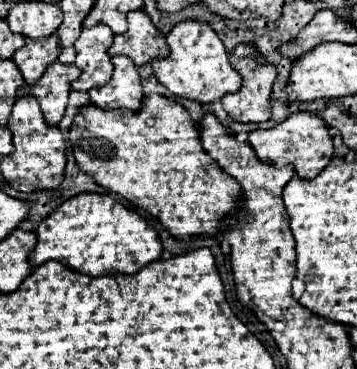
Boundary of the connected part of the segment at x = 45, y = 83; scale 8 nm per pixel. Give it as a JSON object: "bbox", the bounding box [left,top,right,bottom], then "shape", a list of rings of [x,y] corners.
{"bbox":[29,61,79,125],"shape":[[[55,61],[47,67],[47,73],[29,87],[29,93],[41,105],[43,117],[47,125],[57,125],[67,109],[67,97],[71,91],[71,81],[79,77],[79,69],[75,65],[63,65]]]}

